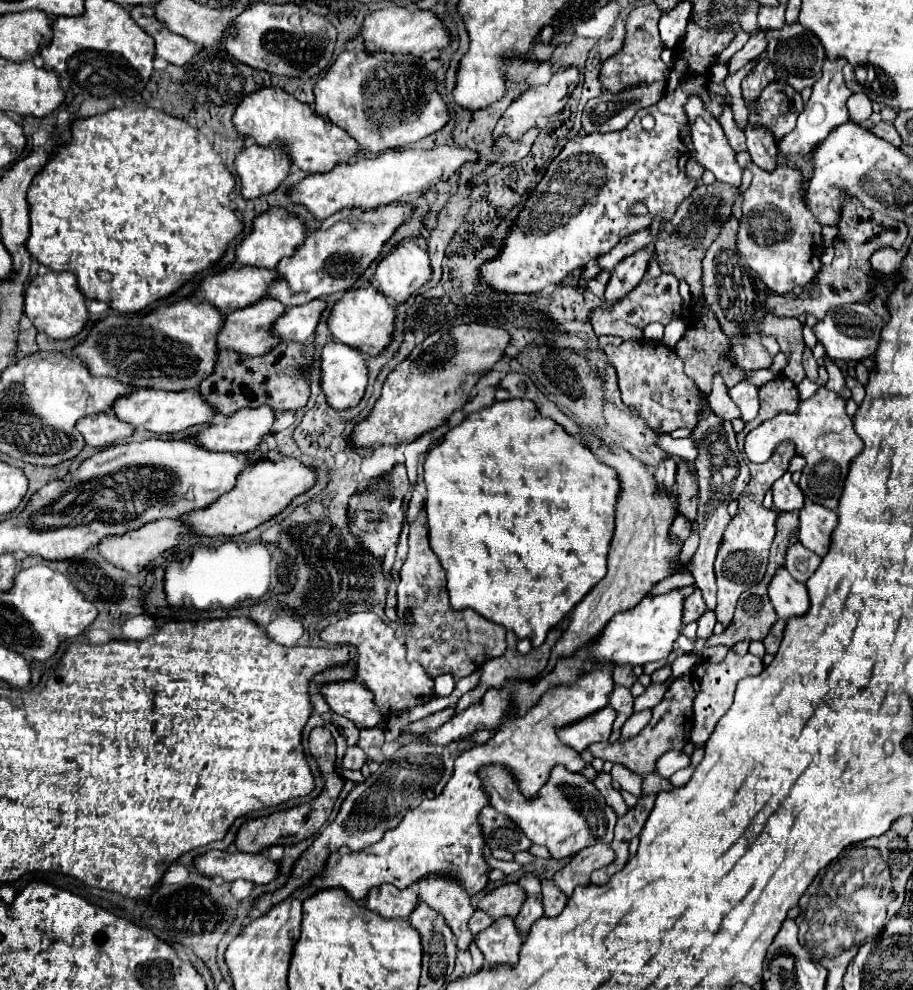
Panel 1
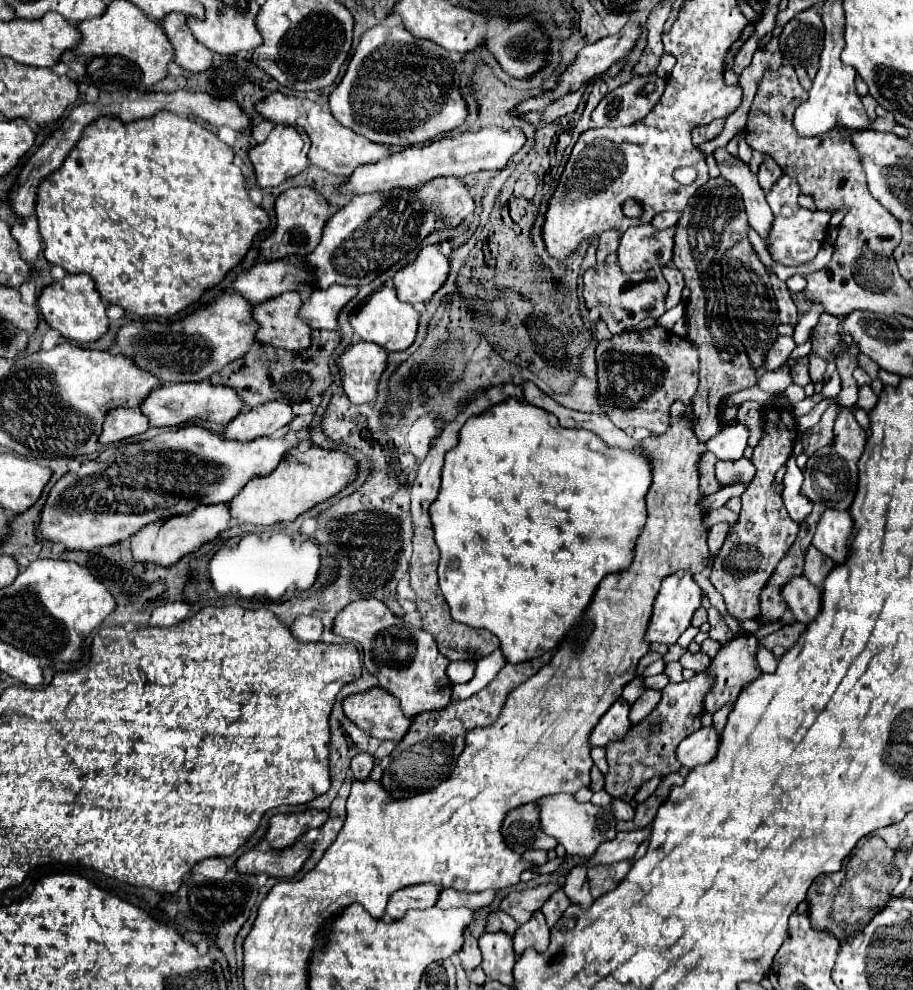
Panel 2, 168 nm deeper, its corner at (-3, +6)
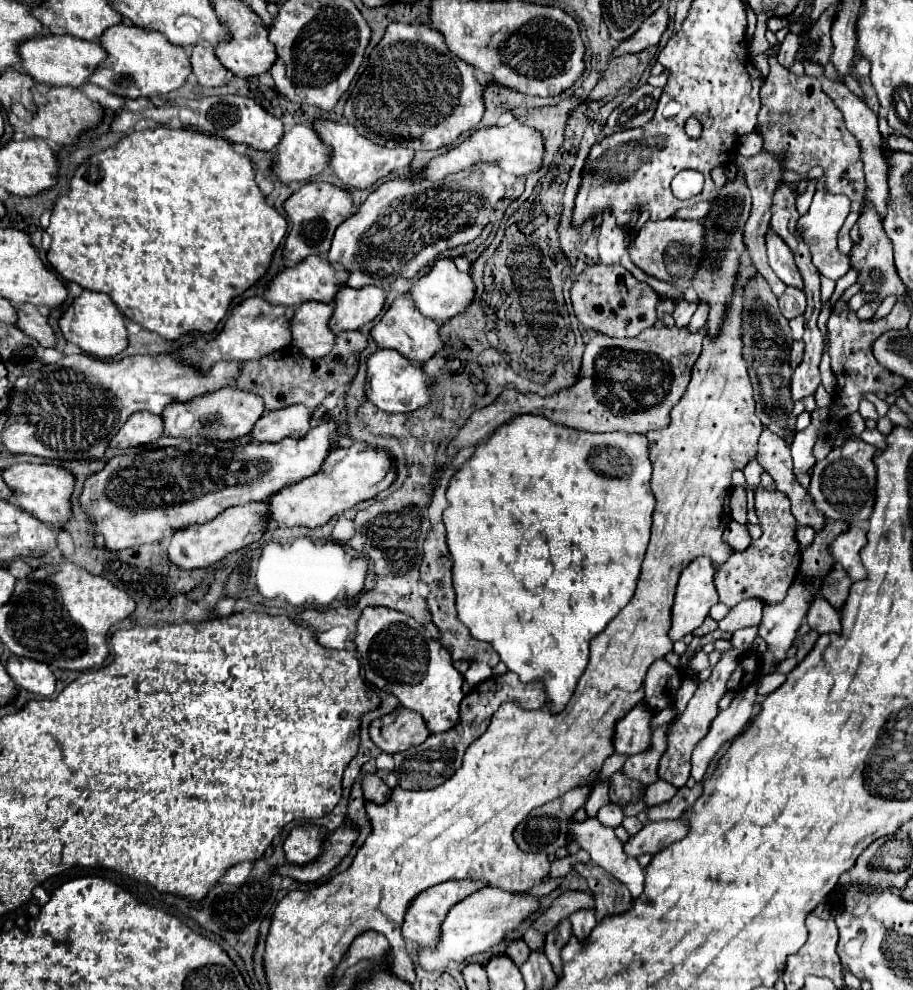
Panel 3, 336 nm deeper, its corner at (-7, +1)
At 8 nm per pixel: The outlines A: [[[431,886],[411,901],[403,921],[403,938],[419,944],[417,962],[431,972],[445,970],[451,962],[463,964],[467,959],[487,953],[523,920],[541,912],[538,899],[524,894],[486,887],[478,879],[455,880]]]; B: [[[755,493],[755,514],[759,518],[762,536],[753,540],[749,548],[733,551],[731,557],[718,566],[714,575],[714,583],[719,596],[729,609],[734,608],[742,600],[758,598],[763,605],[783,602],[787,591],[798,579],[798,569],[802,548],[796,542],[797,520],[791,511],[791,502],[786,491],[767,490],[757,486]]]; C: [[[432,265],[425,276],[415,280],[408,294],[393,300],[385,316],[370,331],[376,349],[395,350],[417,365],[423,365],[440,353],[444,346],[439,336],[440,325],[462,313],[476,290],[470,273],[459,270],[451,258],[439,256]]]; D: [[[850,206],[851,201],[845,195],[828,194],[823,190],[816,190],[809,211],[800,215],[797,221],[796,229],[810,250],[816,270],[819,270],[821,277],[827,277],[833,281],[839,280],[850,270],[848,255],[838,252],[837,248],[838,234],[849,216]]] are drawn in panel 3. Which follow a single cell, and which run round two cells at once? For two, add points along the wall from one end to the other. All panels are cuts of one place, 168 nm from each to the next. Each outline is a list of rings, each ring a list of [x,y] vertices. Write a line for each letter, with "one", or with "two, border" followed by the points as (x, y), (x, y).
A: two, border (485, 887), (457, 901), (446, 912), (439, 927), (436, 942), (430, 945), (419, 946)
B: one
C: two, border (408, 294), (414, 307), (439, 325)
D: one

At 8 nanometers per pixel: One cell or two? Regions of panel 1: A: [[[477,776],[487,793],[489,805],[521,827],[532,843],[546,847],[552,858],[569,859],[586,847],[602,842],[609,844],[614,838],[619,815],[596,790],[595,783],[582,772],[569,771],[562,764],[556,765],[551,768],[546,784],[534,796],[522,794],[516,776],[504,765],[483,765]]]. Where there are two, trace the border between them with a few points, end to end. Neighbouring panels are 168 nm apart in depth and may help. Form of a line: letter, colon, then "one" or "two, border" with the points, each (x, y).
A: one

